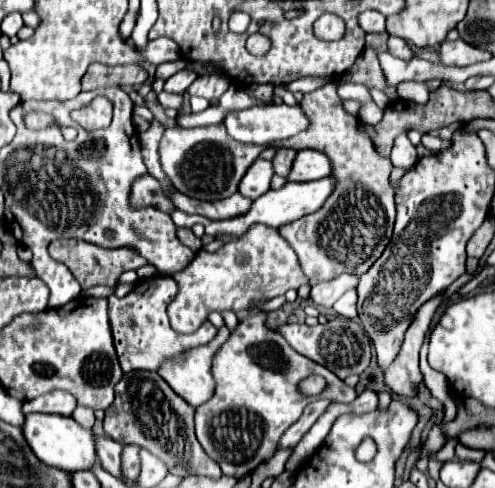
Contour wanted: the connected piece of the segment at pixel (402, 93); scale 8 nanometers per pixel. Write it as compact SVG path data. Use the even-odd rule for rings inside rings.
M400 83L398 97L412 101L412 103L426 103L428 101L428 85L426 83Z

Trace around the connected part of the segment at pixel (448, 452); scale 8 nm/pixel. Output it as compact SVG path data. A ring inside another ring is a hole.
M457 439L448 440L443 448L440 449L437 453L431 454L430 458L436 459L442 463L452 460L455 457L455 447L457 444Z

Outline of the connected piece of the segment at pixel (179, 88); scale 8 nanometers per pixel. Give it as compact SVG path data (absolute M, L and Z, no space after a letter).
M188 68L183 69L180 73L172 75L172 77L166 81L164 91L166 91L166 93L182 95L197 77L198 75L194 71Z

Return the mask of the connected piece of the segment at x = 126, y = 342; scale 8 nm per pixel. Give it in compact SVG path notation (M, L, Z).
M156 275L154 279L140 279L136 291L128 293L124 299L116 295L108 297L108 317L110 329L114 337L114 347L118 353L118 361L122 363L122 371L156 371L168 357L174 357L186 349L208 343L216 335L216 327L210 323L202 323L198 331L190 335L176 333L166 315L166 307L178 293L178 285L172 277Z

